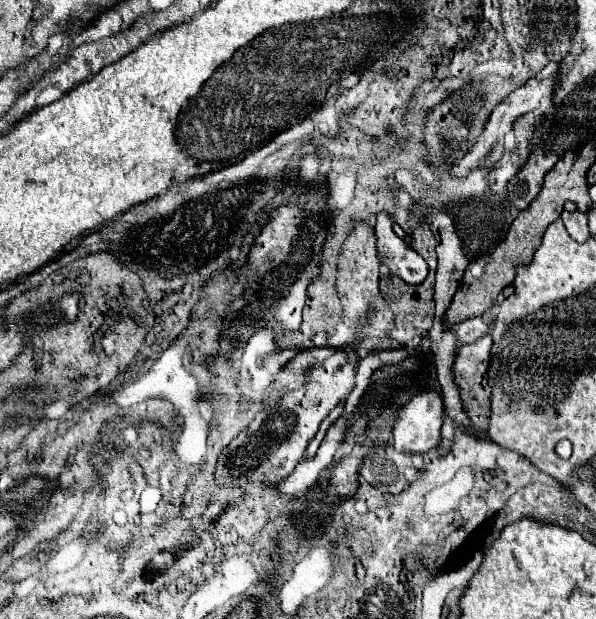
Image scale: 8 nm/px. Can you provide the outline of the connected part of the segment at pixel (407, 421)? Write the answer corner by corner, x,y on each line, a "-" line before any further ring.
424,392
414,396
400,408
394,424
394,448
406,454
424,454
438,446
444,404
438,392

